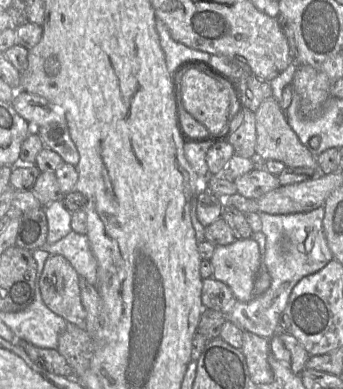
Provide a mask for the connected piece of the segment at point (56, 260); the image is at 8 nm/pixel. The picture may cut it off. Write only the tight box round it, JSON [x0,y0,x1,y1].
[38,255,86,326]

